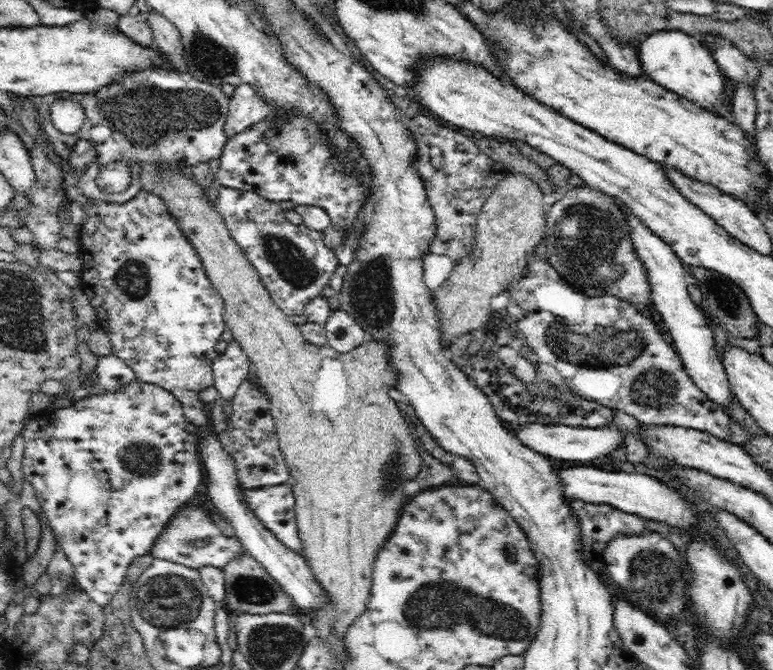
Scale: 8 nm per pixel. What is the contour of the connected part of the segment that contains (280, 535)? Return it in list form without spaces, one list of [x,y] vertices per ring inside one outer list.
[[[287,483],[276,484],[255,489],[242,489],[246,503],[250,505],[250,509],[261,520],[261,523],[270,532],[276,535],[280,542],[294,552],[302,553],[303,548],[299,537],[297,522],[295,521],[295,496],[293,495],[293,486]]]

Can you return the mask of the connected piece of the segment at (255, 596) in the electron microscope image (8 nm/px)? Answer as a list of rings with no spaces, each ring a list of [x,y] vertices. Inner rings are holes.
[[[250,553],[240,554],[224,568],[224,582],[226,585],[225,608],[237,614],[268,614],[269,612],[290,613],[296,612],[294,601],[290,595],[278,586],[266,569]]]

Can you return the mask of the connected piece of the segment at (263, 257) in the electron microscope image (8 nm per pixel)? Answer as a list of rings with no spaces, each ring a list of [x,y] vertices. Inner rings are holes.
[[[222,187],[216,204],[230,236],[256,268],[274,304],[288,316],[303,314],[309,302],[329,286],[329,278],[339,266],[334,250],[325,246],[323,234],[304,224],[294,226],[284,215],[280,202],[266,200],[252,191]]]

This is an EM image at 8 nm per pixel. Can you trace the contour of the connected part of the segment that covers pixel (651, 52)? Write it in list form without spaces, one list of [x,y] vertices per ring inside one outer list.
[[[674,30],[644,34],[638,40],[638,59],[642,63],[643,76],[650,77],[660,86],[698,103],[702,108],[714,112],[726,96],[726,76],[699,34],[688,35]]]

